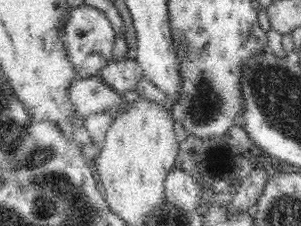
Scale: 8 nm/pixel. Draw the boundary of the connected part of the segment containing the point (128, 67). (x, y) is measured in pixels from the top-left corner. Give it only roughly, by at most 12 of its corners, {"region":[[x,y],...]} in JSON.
{"region":[[112,59],[98,75],[123,95],[143,77],[138,61]]}

